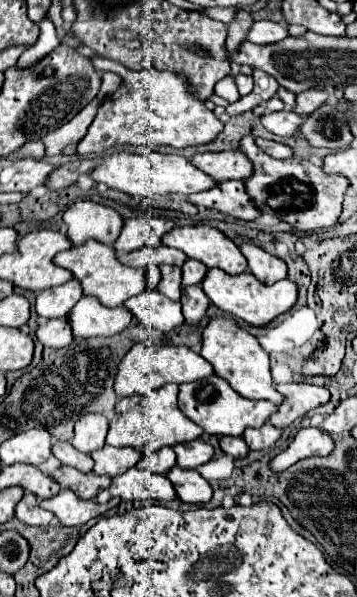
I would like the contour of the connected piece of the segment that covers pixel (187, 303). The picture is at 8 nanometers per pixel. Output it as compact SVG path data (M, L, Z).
M184 286L180 302L182 302L182 312L186 318L186 324L190 324L190 326L196 326L204 318L206 310L210 306L210 300L200 286Z

